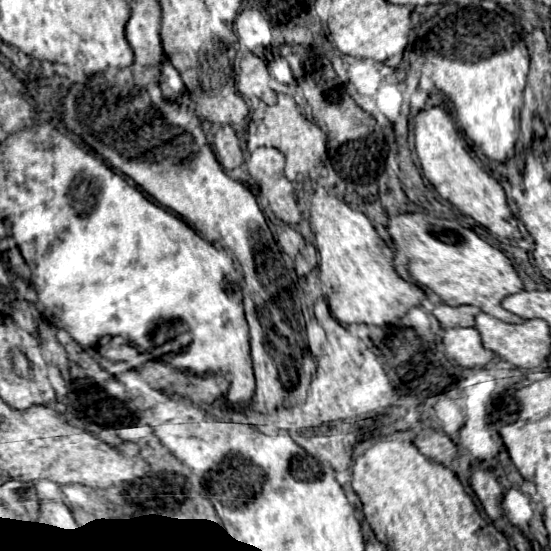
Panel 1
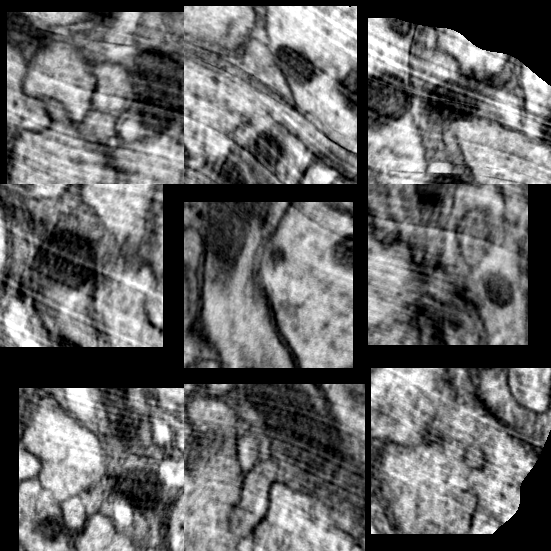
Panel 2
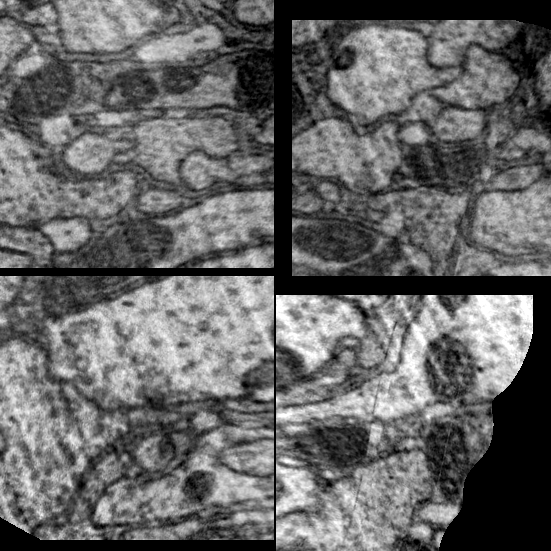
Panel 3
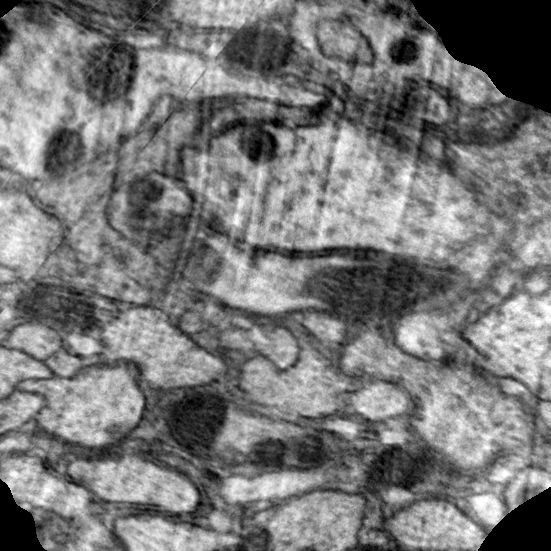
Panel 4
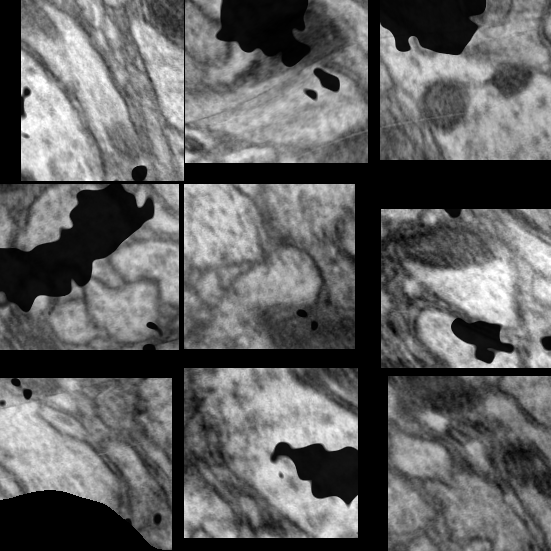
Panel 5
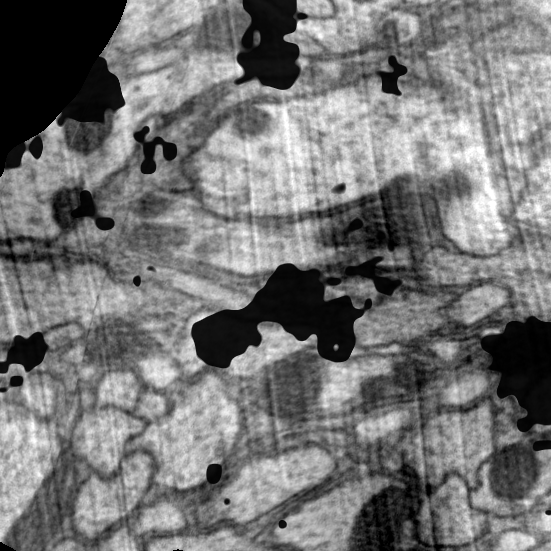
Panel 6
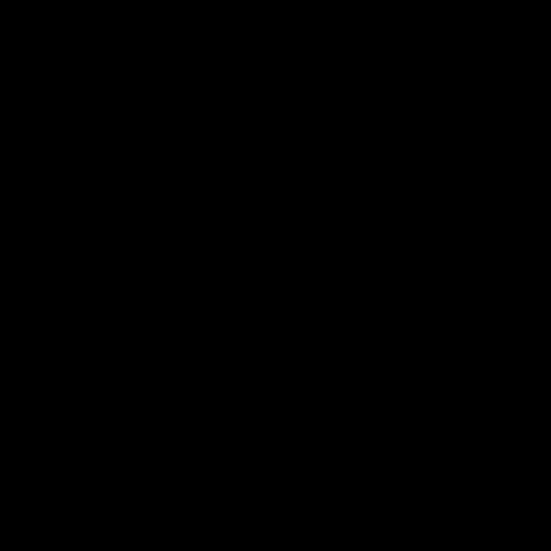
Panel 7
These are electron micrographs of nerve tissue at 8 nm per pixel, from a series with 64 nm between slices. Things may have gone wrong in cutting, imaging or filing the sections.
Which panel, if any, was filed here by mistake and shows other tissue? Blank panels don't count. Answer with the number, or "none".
none

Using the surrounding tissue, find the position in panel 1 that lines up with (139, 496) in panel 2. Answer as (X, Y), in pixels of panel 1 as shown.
(278, 0)

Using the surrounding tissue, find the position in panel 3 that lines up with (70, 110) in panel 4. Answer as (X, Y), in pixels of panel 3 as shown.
(466, 323)

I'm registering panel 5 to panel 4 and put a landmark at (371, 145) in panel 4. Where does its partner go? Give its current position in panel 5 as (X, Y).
(245, 464)

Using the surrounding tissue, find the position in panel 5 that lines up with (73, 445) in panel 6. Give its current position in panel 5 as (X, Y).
(147, 335)

